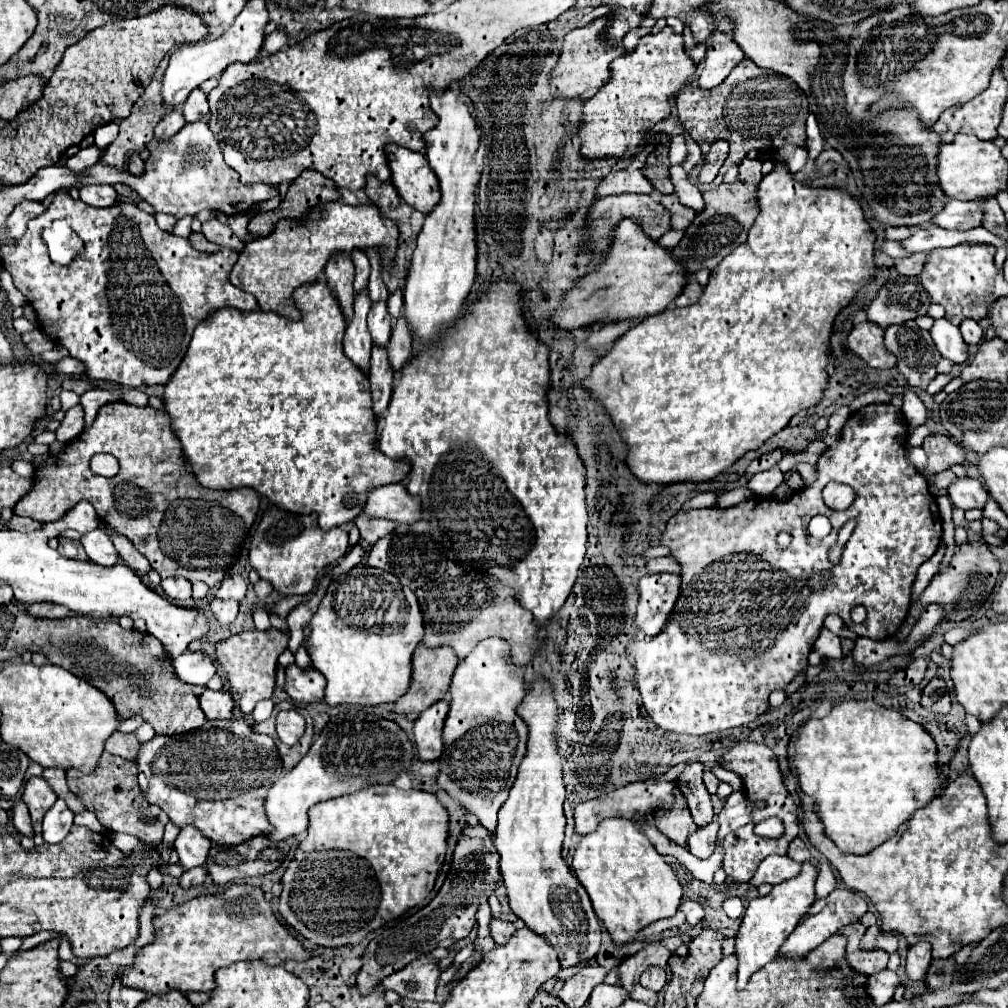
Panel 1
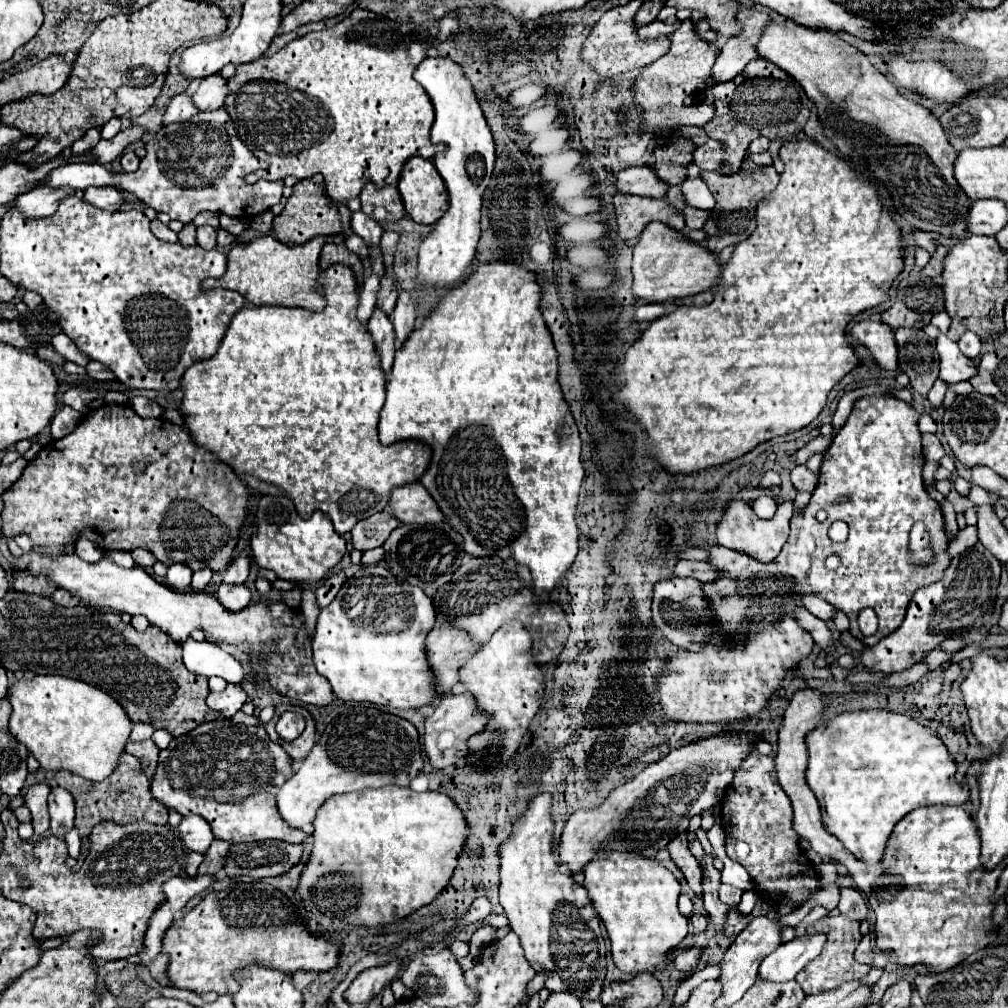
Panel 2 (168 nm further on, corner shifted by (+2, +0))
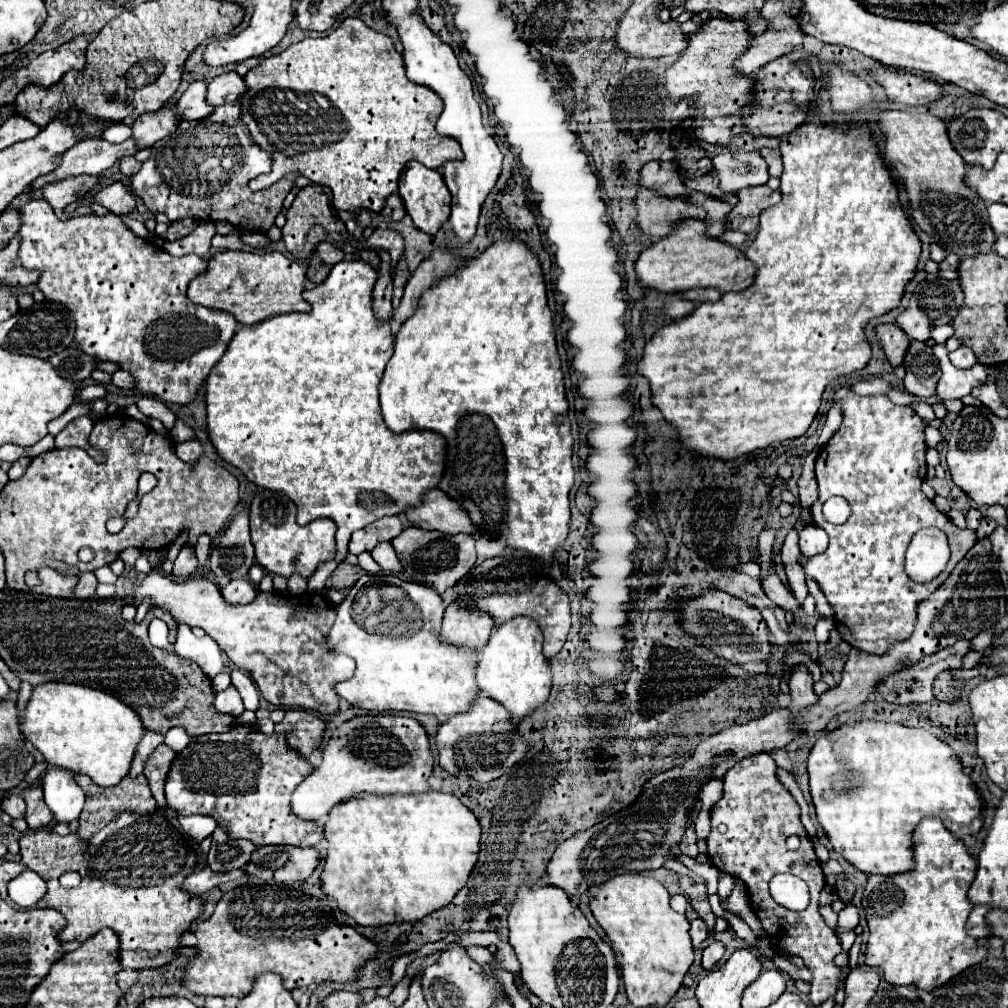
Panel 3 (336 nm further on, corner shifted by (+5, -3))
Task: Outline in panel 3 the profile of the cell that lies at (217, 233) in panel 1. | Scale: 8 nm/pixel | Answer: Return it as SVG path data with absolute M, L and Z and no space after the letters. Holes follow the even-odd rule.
M201 222L189 236L175 240L175 242L165 242L163 250L173 254L173 256L197 254L203 258L211 250L211 238L213 236L215 236L215 224L213 222Z

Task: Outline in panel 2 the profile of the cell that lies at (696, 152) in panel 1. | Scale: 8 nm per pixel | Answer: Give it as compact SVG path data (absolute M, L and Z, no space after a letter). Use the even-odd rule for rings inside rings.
M764 167L764 171L738 171L734 175L716 175L716 171L702 171L700 177L704 183L708 183L708 189L712 191L714 199L716 199L716 207L710 211L708 221L704 223L704 247L712 253L722 251L728 245L736 245L740 241L744 241L752 229L756 227L756 219L754 219L754 211L756 211L756 203L768 195L770 191L774 191L774 187L778 185L778 173L774 167Z

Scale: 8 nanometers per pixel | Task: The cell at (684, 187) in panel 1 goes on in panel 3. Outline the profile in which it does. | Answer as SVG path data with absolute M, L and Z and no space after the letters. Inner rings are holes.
M713 176L693 178L693 180L689 180L689 182L687 182L687 186L689 186L691 190L701 190L701 192L705 192L705 194L711 194L711 196L721 198L721 200L731 202L731 204L735 204L735 202L737 202L737 198L735 198L733 194L731 194L731 196L727 196L725 192L721 192L721 190L719 190L719 186L717 186L717 182L713 180Z

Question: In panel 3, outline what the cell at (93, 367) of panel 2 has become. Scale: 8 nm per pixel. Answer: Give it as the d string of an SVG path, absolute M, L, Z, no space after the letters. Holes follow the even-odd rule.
M117 370L113 374L113 384L119 386L119 388L135 388L135 378L127 370Z

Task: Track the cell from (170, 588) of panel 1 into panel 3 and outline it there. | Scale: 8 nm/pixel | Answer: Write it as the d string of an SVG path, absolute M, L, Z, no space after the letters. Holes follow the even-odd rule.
M183 544L179 556L175 558L175 566L173 566L173 576L177 580L187 580L197 568L197 558L195 558L195 550L189 544Z

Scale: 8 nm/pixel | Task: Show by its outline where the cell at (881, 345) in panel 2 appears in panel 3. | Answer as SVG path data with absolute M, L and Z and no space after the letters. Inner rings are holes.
M895 322L891 326L877 326L877 338L881 340L881 346L883 346L891 366L893 368L901 366L911 338Z

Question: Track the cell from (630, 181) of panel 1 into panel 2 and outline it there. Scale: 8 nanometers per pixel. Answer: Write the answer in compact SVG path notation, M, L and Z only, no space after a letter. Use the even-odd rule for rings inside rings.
M626 167L616 179L618 193L640 195L640 197L664 197L668 185L664 185L650 167Z

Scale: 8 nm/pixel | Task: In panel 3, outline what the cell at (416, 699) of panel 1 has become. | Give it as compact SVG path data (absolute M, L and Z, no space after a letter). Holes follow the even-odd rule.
M453 602L445 610L441 640L453 642L457 646L467 646L471 650L483 650L493 626L495 622L489 614L463 608L457 602Z

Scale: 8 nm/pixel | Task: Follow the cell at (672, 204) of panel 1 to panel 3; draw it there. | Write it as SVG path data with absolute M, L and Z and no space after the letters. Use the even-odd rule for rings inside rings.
M691 192L689 196L689 202L697 204L697 206L703 206L707 210L707 232L709 236L721 236L727 232L725 228L725 222L727 222L727 216L729 216L729 210L733 210L733 206L729 202L721 202L719 198L713 198L713 196L707 196L703 192Z

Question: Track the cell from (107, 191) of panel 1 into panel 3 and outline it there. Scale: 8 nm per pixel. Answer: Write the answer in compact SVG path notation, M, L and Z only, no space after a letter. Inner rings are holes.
M121 182L101 188L101 192L95 196L95 202L99 202L101 206L105 206L107 210L111 210L117 216L129 214L137 208L137 200L135 200L133 192L129 192L129 188L123 186Z

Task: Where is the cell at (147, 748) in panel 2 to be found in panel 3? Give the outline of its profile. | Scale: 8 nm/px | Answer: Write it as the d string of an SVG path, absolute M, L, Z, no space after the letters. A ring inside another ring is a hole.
M161 744L161 746L153 752L153 756L149 758L149 762L147 762L147 766L145 766L145 778L149 780L151 792L153 792L155 800L157 800L157 804L159 804L161 808L165 808L169 816L177 816L177 814L175 814L171 808L167 808L167 804L165 804L163 784L165 784L165 778L167 778L167 774L169 774L171 760L173 760L175 756L177 756L175 750L171 750L167 744Z

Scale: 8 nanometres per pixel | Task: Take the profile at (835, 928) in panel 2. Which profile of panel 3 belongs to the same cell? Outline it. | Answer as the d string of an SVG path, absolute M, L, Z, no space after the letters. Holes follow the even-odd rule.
M755 754L753 758L745 758L745 762L737 762L737 766L725 774L723 798L711 808L711 834L705 838L707 856L717 870L737 876L745 882L751 908L761 920L771 940L771 948L785 956L803 958L805 966L813 972L809 1000L819 1006L837 992L839 966L835 966L835 956L841 952L841 942L835 930L825 924L817 910L817 900L821 888L825 886L825 876L821 864L817 864L813 842L799 820L799 804L777 780L775 772L777 764L769 754ZM789 836L801 838L801 846L797 850L789 850L785 846ZM779 872L795 874L809 884L811 900L805 912L791 912L781 908L771 898L769 880Z

